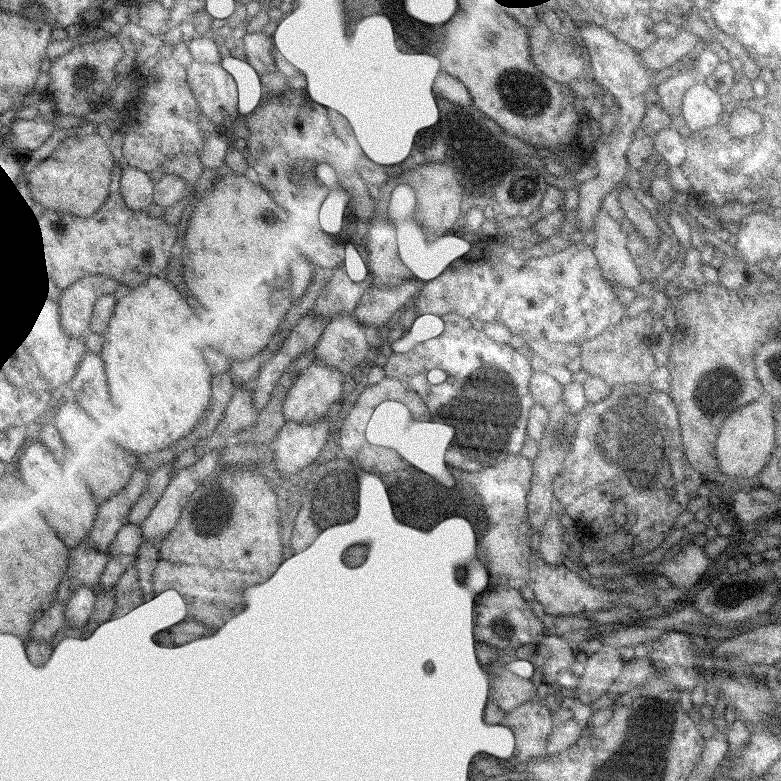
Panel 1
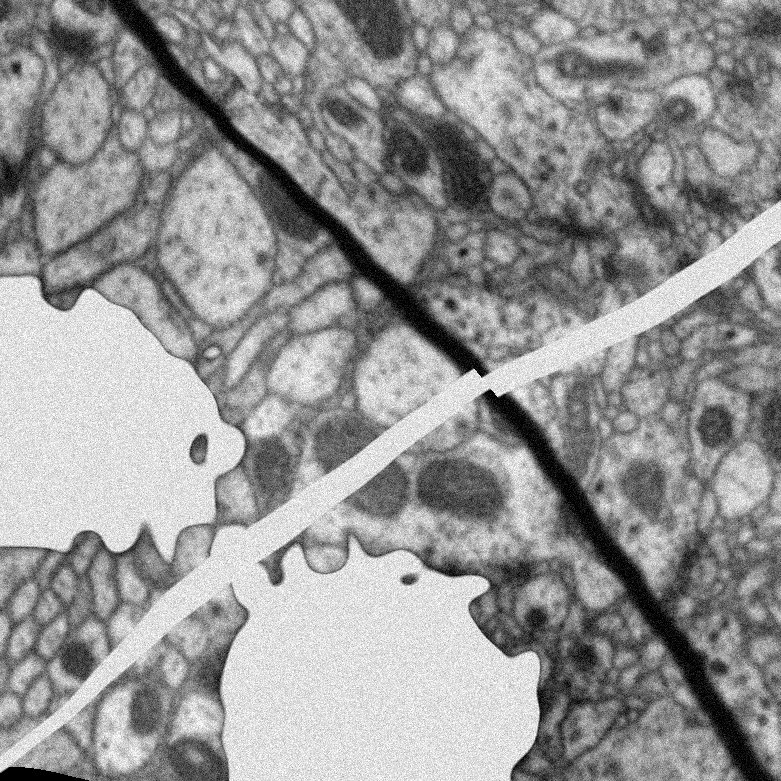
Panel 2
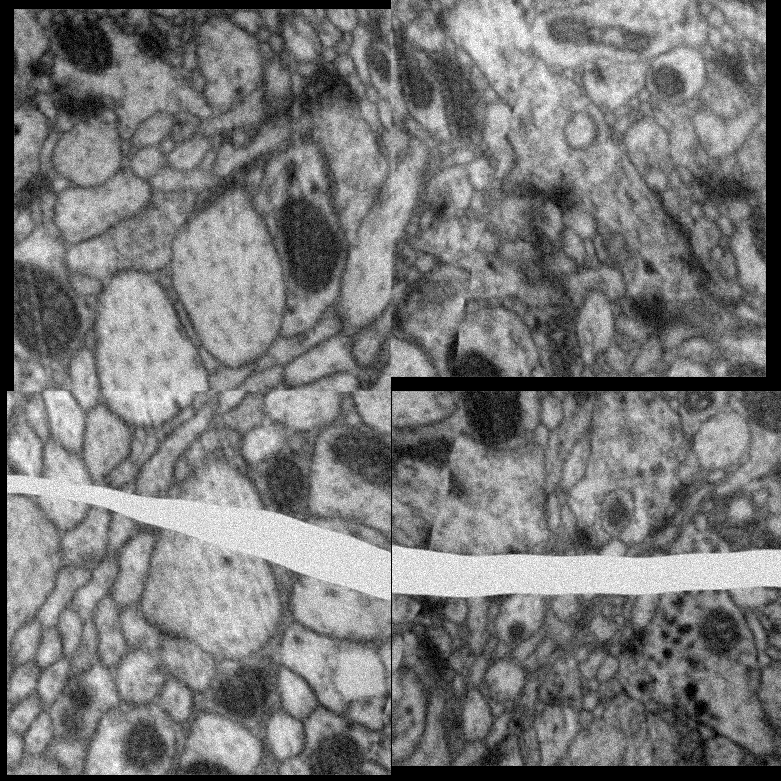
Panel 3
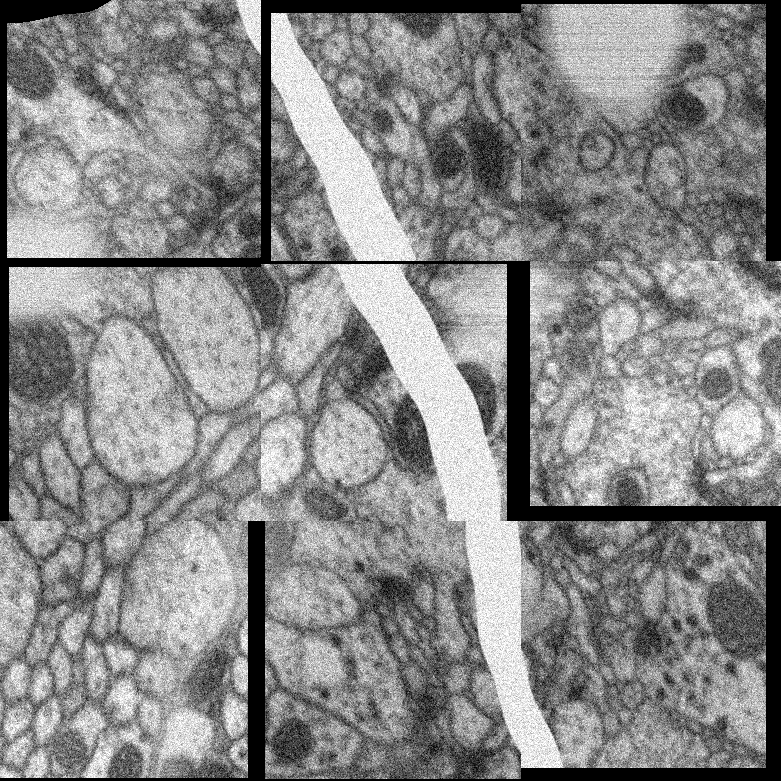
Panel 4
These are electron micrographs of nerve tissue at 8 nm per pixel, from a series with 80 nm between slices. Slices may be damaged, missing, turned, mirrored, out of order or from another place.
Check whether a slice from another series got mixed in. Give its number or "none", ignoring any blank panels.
none

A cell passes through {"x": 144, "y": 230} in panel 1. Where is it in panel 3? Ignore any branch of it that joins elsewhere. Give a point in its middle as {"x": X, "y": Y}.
{"x": 84, "y": 212}

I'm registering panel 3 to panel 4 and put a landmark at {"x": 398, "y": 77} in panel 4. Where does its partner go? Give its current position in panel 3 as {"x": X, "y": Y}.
{"x": 388, "y": 16}

